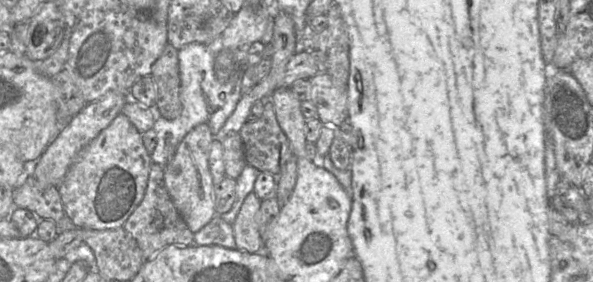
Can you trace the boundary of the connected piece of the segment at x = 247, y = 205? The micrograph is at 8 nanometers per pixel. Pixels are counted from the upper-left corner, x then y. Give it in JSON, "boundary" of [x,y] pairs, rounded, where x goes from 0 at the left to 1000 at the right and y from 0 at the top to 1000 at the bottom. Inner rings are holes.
{"boundary":[[[427,677],[422,681],[391,794],[401,887],[432,897],[442,872],[438,833],[440,713]]]}

